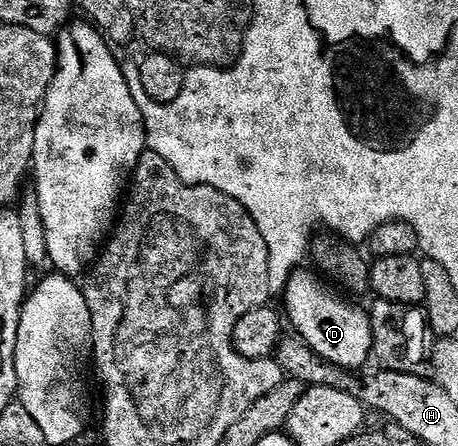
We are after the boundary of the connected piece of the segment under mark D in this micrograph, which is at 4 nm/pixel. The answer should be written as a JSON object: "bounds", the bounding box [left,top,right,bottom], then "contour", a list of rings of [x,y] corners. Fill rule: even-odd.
{"bounds":[284,270,374,370],"contour":[[[296,270],[288,278],[284,299],[285,315],[295,333],[302,337],[304,343],[312,346],[320,358],[347,370],[362,370],[366,359],[371,359],[374,351],[372,326],[369,315],[354,304],[349,304],[317,271],[302,272]]]}

